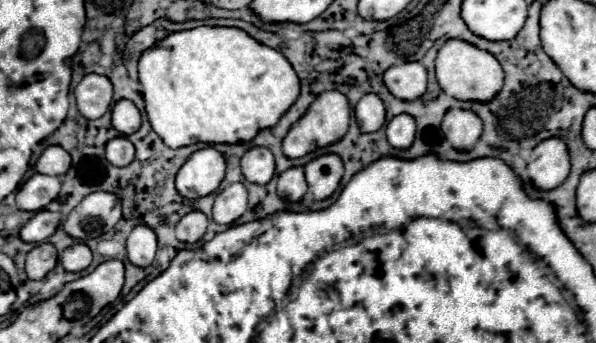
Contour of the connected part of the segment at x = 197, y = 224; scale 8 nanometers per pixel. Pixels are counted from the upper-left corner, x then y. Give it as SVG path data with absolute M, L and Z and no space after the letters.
M194 210L176 224L176 238L184 244L196 244L204 236L206 226L208 226L208 218L202 212Z

